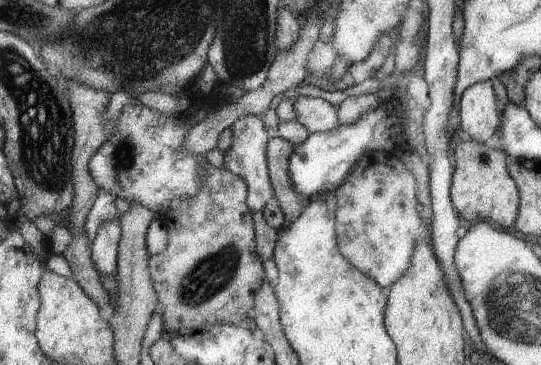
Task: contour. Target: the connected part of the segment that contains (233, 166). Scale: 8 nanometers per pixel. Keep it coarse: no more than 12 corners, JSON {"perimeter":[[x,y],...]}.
{"perimeter":[[254,114],[231,125],[224,165],[245,180],[259,211],[273,195],[266,161],[272,133]]}

